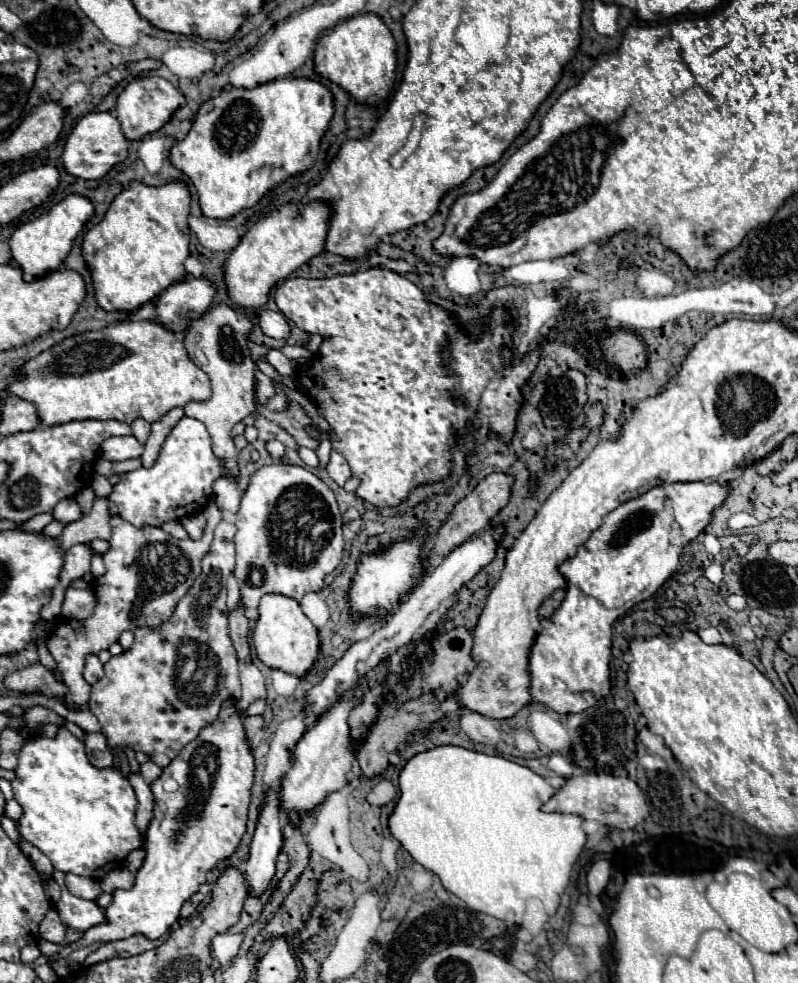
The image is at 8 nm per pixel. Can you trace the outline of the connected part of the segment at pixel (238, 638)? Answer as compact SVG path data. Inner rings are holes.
M238 602L238 606L230 612L230 638L234 642L234 648L238 652L240 660L250 658L250 646L248 646L248 618L246 618L246 606Z

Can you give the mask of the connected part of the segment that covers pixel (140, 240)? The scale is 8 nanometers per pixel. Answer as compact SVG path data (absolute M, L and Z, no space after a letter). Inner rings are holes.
M130 182L130 188L122 190L110 204L104 220L96 224L84 236L82 252L92 270L92 284L96 300L104 310L136 310L142 304L154 300L162 290L186 276L184 260L190 256L188 250L188 214L190 214L190 192L184 182L168 182L164 186L148 186L142 182Z

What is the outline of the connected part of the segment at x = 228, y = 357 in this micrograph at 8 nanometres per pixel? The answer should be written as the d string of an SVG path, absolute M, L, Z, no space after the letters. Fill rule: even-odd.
M216 304L198 320L190 320L184 330L184 348L190 360L210 376L212 396L204 402L190 402L184 406L188 418L200 420L212 438L214 454L224 462L224 478L238 480L238 450L234 448L230 430L242 418L256 410L254 404L254 360L248 348L248 336L254 328L252 316L228 304Z

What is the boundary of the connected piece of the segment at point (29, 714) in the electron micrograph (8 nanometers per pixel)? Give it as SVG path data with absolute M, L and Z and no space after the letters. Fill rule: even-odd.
M34 706L34 708L26 710L26 726L28 728L36 728L38 724L46 724L46 722L60 726L64 722L64 718L60 718L56 712L42 708L42 706Z

